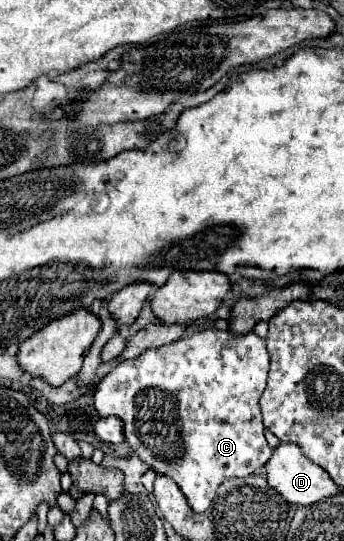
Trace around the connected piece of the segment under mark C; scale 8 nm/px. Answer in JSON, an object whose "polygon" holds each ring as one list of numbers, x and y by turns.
{"polygon":[[208,328,168,346,150,348,134,360,120,362,100,380,94,392,94,406,98,416,120,418,124,422,124,438,138,458,154,472,170,476,188,498,192,510,204,512,226,478,246,478,260,470,272,456,264,438,258,404,266,388,268,368,270,354,264,338,254,332,236,336,232,332]]}

